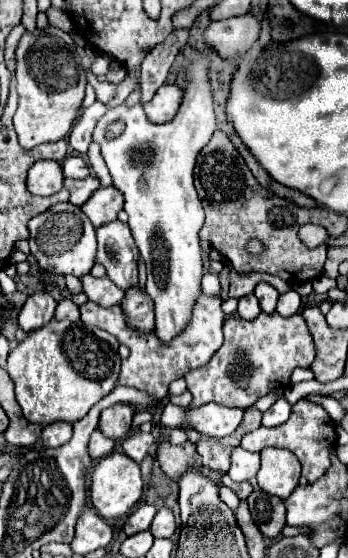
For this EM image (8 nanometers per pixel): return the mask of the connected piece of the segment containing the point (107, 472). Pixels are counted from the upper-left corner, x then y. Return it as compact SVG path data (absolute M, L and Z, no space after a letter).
M111 452L103 460L99 460L91 472L91 486L89 486L89 498L97 514L105 520L121 518L125 516L135 502L141 500L143 494L143 480L139 464L133 462L129 456L121 452Z

